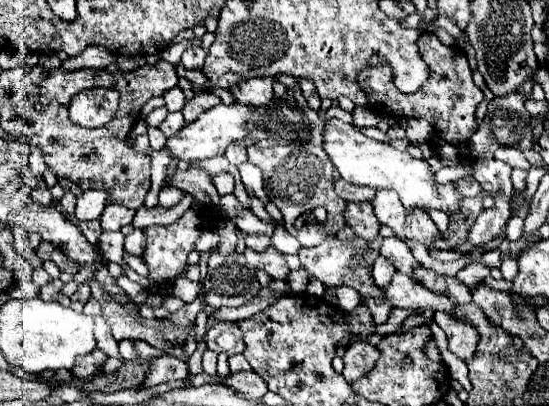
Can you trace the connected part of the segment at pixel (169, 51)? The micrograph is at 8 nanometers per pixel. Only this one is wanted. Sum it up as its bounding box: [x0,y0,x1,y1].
[160,40,191,66]

